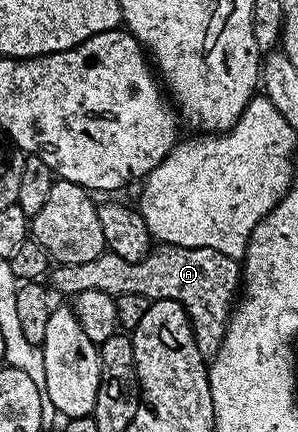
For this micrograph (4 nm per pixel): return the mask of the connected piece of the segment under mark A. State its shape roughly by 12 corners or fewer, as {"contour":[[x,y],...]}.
{"contour":[[156,245],[56,265],[50,289],[177,300],[204,360],[221,348],[241,266],[213,248]]}

